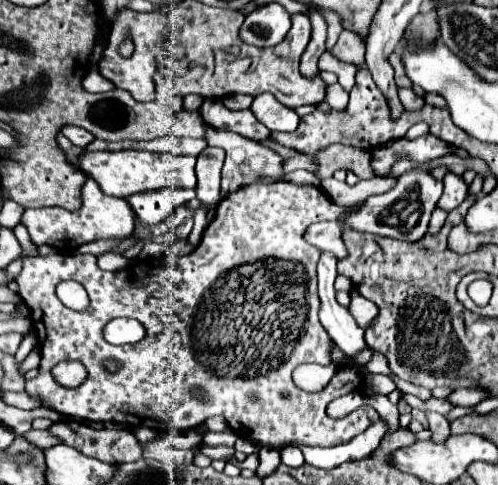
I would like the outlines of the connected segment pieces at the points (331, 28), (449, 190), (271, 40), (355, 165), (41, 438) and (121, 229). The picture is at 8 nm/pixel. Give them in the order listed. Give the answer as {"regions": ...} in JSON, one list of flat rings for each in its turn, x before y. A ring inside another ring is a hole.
{"regions":[[[322,9,322,15,324,15,326,21,328,21,328,39,326,39,326,49,330,51,330,49,334,47,334,43,336,43,338,35,340,35,340,31,342,31,342,23,340,23,340,17,338,17,336,13,332,13,332,11,324,11,324,9]],[[450,173,450,175,444,175,442,179,444,183,444,193,438,201,438,207,444,209,444,211,452,211,456,209,468,195,468,185,462,181,462,177]],[[268,3,246,15,240,27,240,39,254,47,274,47,282,43,290,29,290,13,280,3]],[[328,145,320,149,316,155,312,155,314,163,318,165,316,177,326,179,332,177,336,169,352,169,360,179,372,179,376,177,372,169,372,151,360,151,356,147,348,145]],[[30,429,22,435,28,443,32,443,34,447,52,447,56,443,60,443,60,439,52,437,48,431,36,431,36,429]],[[88,179,82,189,82,207,78,211,66,211,60,207,26,209,22,215,22,223,26,225,34,245,48,243,50,247,78,247,98,239,128,237,134,227,134,211,130,209,130,203,126,199,104,195,100,187,92,179]]]}

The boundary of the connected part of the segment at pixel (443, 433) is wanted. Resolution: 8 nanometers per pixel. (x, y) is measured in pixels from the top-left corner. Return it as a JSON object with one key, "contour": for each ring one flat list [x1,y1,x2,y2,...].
{"contour":[[428,413,428,421,430,421,430,431,432,431,432,441,442,443,444,439,450,437,450,423,436,413]]}

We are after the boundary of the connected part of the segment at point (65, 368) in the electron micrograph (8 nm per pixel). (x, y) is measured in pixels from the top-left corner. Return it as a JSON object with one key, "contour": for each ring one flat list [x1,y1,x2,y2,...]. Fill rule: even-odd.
{"contour":[[63,361,54,367,54,378,67,388,80,386,87,377,85,367,78,361]]}

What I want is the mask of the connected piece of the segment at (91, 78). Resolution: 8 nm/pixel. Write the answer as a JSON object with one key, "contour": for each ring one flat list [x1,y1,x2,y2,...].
{"contour":[[92,67,90,73,88,73,86,79,84,79,84,89,90,91,90,93,102,93,102,91,110,91,110,89,114,89,114,87,112,87,112,83,110,83,108,79,104,79,104,77]]}

